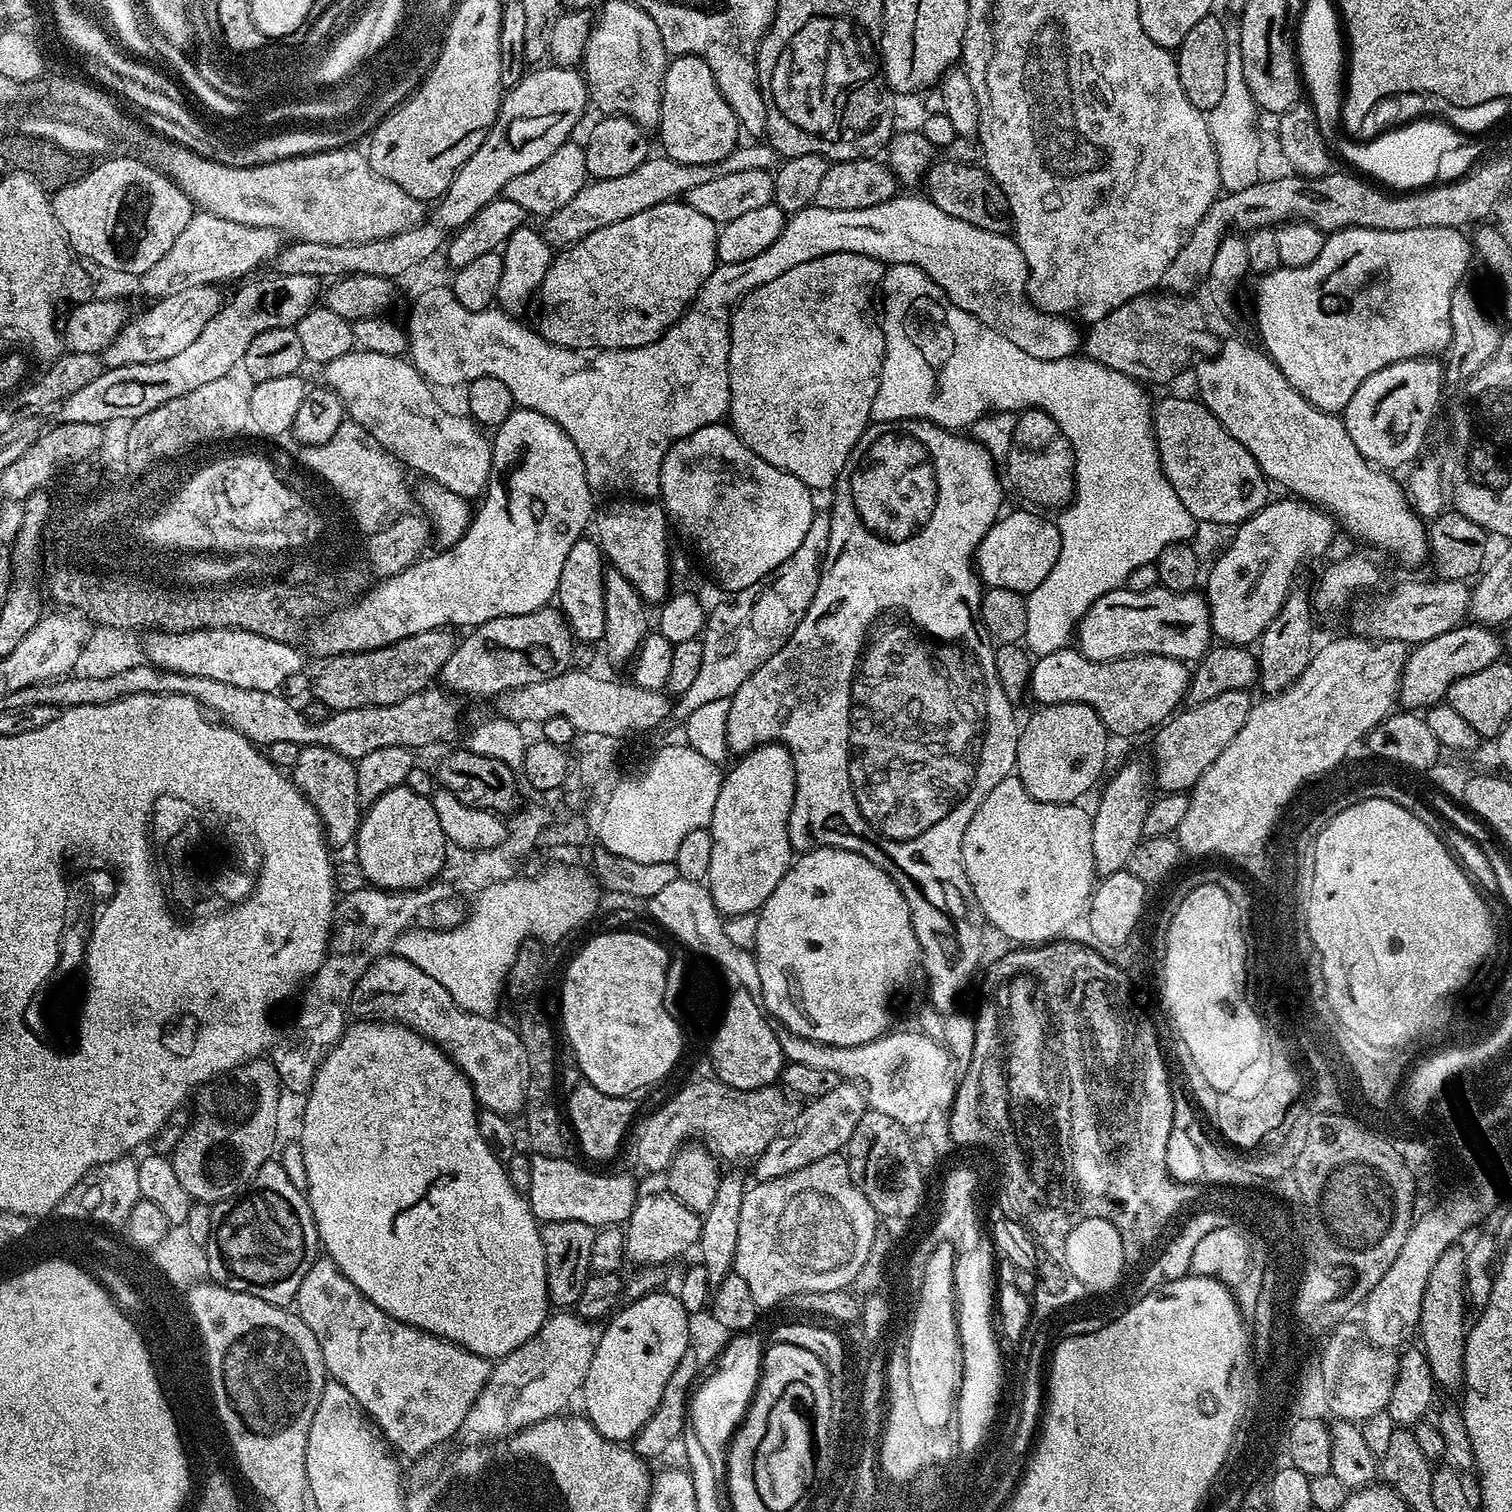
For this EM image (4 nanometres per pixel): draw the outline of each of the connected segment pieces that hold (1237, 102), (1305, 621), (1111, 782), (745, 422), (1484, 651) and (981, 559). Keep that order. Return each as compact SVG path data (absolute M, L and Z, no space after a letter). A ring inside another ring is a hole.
M1241 28L1236 29L1236 48L1226 48L1225 93L1213 110L1206 114L1207 128L1218 157L1221 187L1227 192L1237 192L1252 186L1260 179L1260 150L1262 142L1254 129L1258 109L1246 85L1242 65Z
M1301 586L1289 587L1286 602L1282 602L1282 610L1274 614L1270 626L1260 635L1258 641L1258 688L1264 694L1284 692L1310 666L1314 643L1312 644L1312 616L1314 604L1310 592Z
M1136 760L1122 765L1112 777L1110 776L1107 777L1108 785L1099 789L1100 801L1092 812L1092 849L1096 870L1101 877L1127 869L1130 850L1134 850L1134 846L1138 846L1144 836L1142 822L1146 822L1146 810L1154 796L1149 773L1147 776L1143 766Z
M835 252L820 256L817 260L806 262L802 266L794 266L794 270L786 270L786 274L778 274L772 282L758 286L751 296L744 297L736 305L732 313L732 329L730 330L730 406L728 416L732 431L742 438L744 445L758 458L770 462L770 466L778 466L778 470L786 470L786 474L794 474L806 487L813 490L831 489L840 477L840 471L846 466L852 452L856 449L858 438L862 438L864 429L873 419L872 407L874 394L878 394L880 375L884 365L884 330L878 319L878 312L872 309L872 299L877 299L878 289L884 283L885 265L879 260L854 254L853 252Z
M1464 622L1446 634L1438 634L1438 638L1415 645L1409 651L1400 679L1399 703L1408 710L1427 710L1447 697L1450 686L1458 682L1458 678L1478 674L1478 670L1486 670L1486 666L1497 663L1502 656L1502 640L1494 633L1491 627Z
M1028 511L1032 512L1001 515L976 547L974 567L987 587L1027 594L1042 586L1042 582L1046 582L1046 574L1054 570L1054 562L1058 562L1060 553L1059 523L1055 519L1047 520L1039 516L1044 515L1039 511Z

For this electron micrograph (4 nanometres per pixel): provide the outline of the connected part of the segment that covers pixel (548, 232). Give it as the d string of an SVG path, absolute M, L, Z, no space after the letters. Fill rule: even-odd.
M752 142L749 148L738 146L729 156L722 158L722 162L706 166L679 164L663 154L655 156L644 160L642 166L630 170L630 174L622 174L622 178L592 180L585 184L582 190L578 190L578 194L574 194L574 198L570 198L570 202L562 206L562 210L547 217L543 221L542 231L553 249L567 249L582 238L594 234L594 230L602 230L602 226L614 226L614 222L622 222L622 218L642 214L642 210L650 210L650 206L658 206L668 200L685 197L694 186L702 186L702 182L722 178L722 174L738 174L738 170L762 168L775 170L782 163L780 152L774 150L767 142Z

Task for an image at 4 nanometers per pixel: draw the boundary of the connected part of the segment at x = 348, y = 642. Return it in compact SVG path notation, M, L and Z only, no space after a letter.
M517 407L512 411L510 418L495 428L491 441L492 469L482 497L484 505L475 509L460 541L440 550L444 552L437 556L417 560L397 576L383 577L355 602L334 609L312 632L312 648L320 658L390 646L402 638L435 628L476 629L491 619L538 612L556 600L558 578L562 578L566 554L570 554L570 546L587 533L584 532L587 528L589 531L594 520L594 490L588 484L582 454L578 454L578 446L570 442L570 434L566 434L558 422L529 408Z

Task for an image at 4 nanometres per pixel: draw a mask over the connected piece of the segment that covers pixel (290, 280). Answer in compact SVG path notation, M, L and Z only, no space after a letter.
M271 274L272 276L268 276L265 278L265 280L252 280L249 279L247 282L249 284L244 284L240 288L240 293L237 294L236 297L229 299L227 303L225 303L224 307L220 309L220 312L218 314L214 314L214 318L210 318L210 323L205 327L205 329L202 330L202 334L198 334L198 338L190 345L190 347L187 350L182 350L179 352L179 354L174 354L174 358L165 358L163 362L146 362L145 364L135 364L134 366L118 366L117 368L105 368L104 372L102 374L98 374L98 378L94 378L94 382L89 382L87 386L81 386L76 393L70 394L68 397L66 397L65 400L60 401L58 405L58 411L60 411L60 416L58 416L59 423L65 424L66 422L86 422L87 424L102 424L105 426L111 426L112 423L115 422L115 420L124 420L123 422L131 422L139 418L142 414L150 414L150 410L154 410L158 406L162 406L166 402L170 402L174 398L182 398L182 394L190 394L190 390L198 390L198 386L206 386L206 382L214 382L217 380L217 378L222 378L223 376L230 376L233 375L234 369L232 367L235 366L236 363L239 362L240 359L243 358L245 355L246 357L251 353L252 351L252 343L254 342L254 338L258 338L259 336L266 336L268 335L268 332L270 330L278 330L279 328L286 328L289 330L295 329L297 322L299 322L302 318L306 318L306 314L310 311L311 308L317 307L318 300L316 300L316 295L319 294L320 288L322 288L321 281L317 280L316 277L311 276L310 274Z

